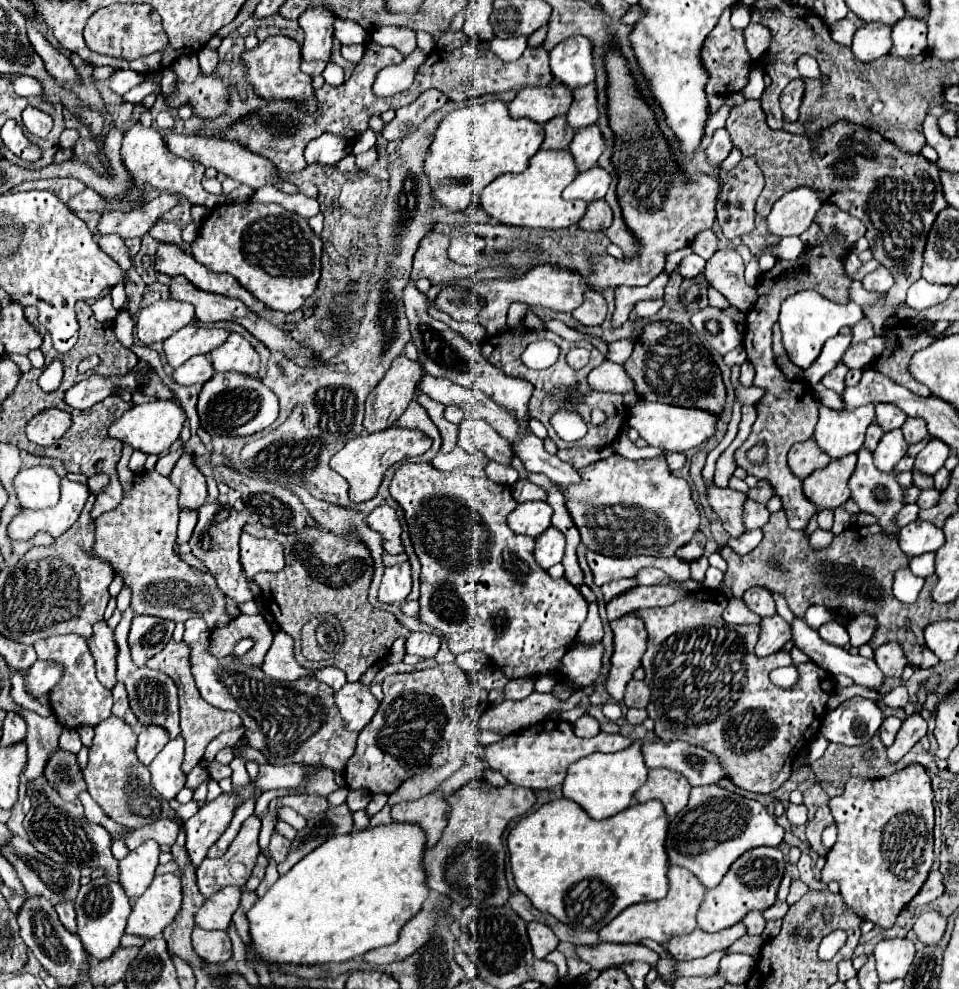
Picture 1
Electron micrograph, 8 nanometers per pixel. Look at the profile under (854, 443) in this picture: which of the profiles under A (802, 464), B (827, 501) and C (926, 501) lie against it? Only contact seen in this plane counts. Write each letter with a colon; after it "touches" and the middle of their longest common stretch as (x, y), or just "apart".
A: touches (821, 448)
B: touches (844, 455)
C: apart

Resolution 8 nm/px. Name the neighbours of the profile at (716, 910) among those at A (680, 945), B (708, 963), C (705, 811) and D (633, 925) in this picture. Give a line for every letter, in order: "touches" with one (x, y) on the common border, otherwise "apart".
A: touches (719, 930)
B: apart
C: touches (736, 859)
D: touches (699, 907)

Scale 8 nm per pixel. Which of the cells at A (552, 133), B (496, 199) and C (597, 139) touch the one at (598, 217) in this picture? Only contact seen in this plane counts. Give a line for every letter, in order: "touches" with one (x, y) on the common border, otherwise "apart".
A: apart
B: touches (583, 214)
C: apart

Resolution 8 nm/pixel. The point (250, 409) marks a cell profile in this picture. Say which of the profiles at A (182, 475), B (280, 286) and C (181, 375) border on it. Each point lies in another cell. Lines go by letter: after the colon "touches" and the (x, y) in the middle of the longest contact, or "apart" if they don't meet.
A: apart
B: apart
C: touches (208, 379)

